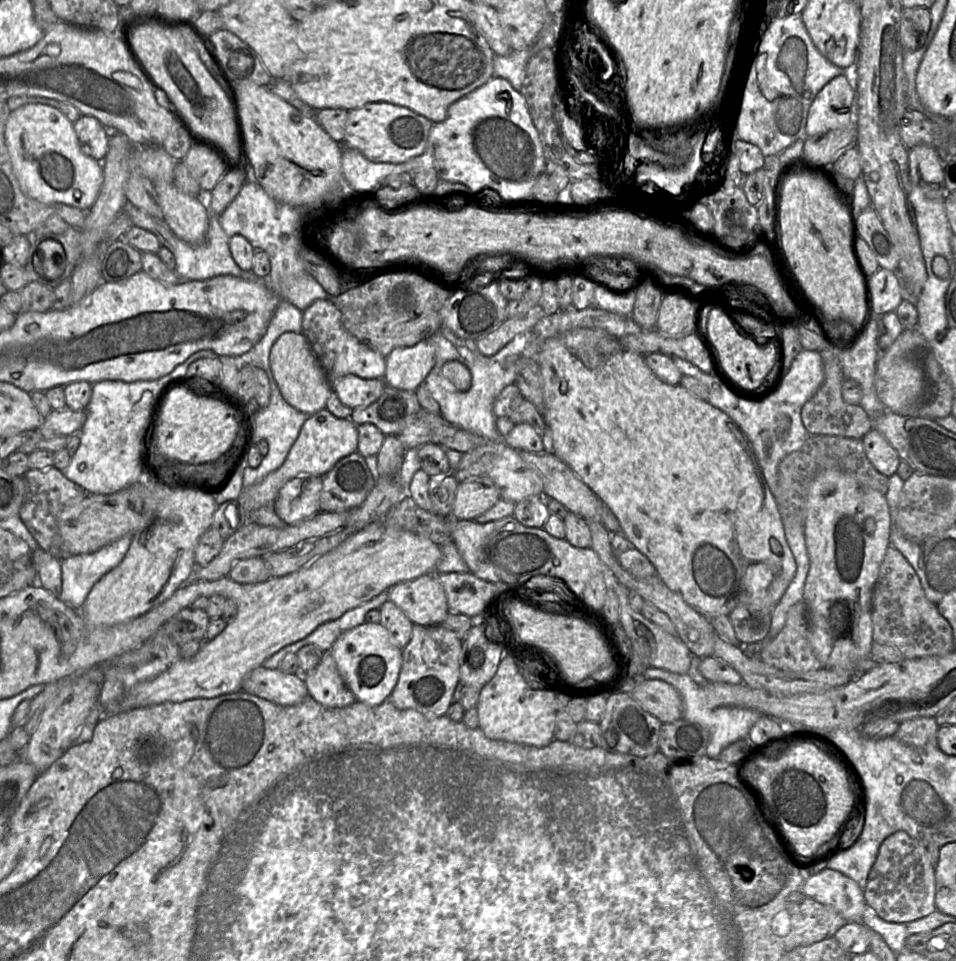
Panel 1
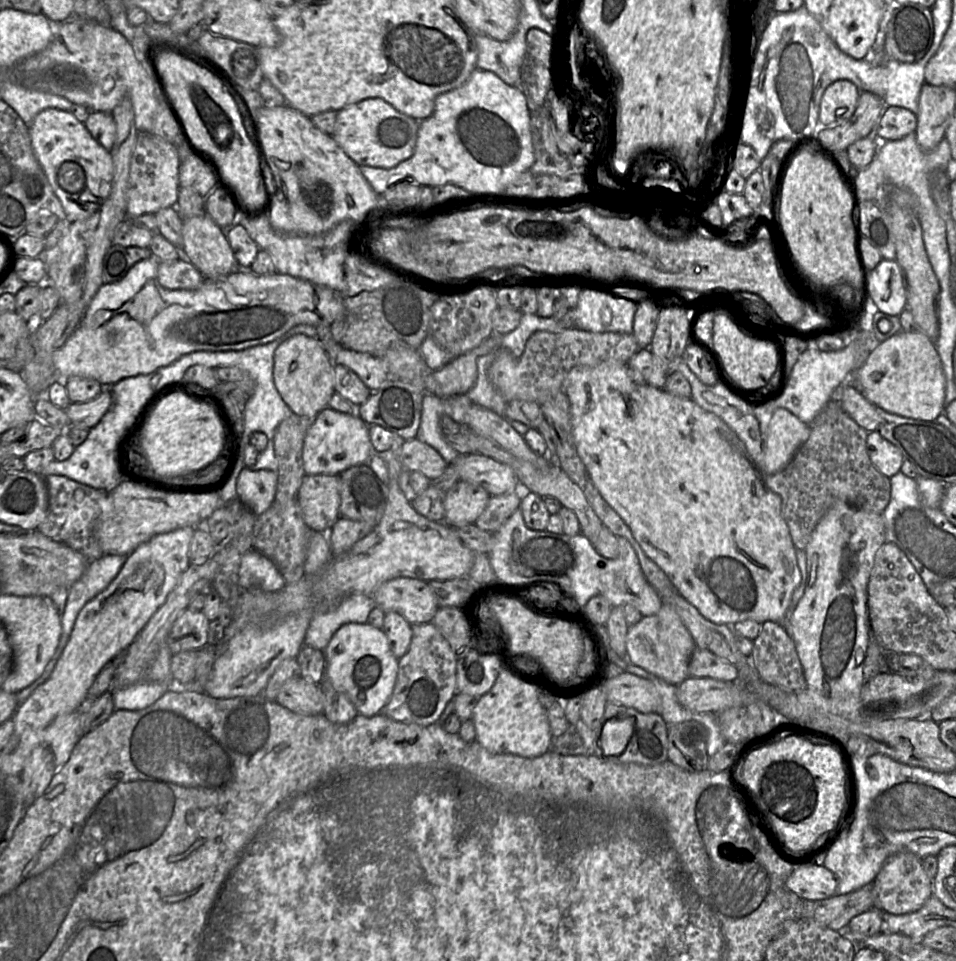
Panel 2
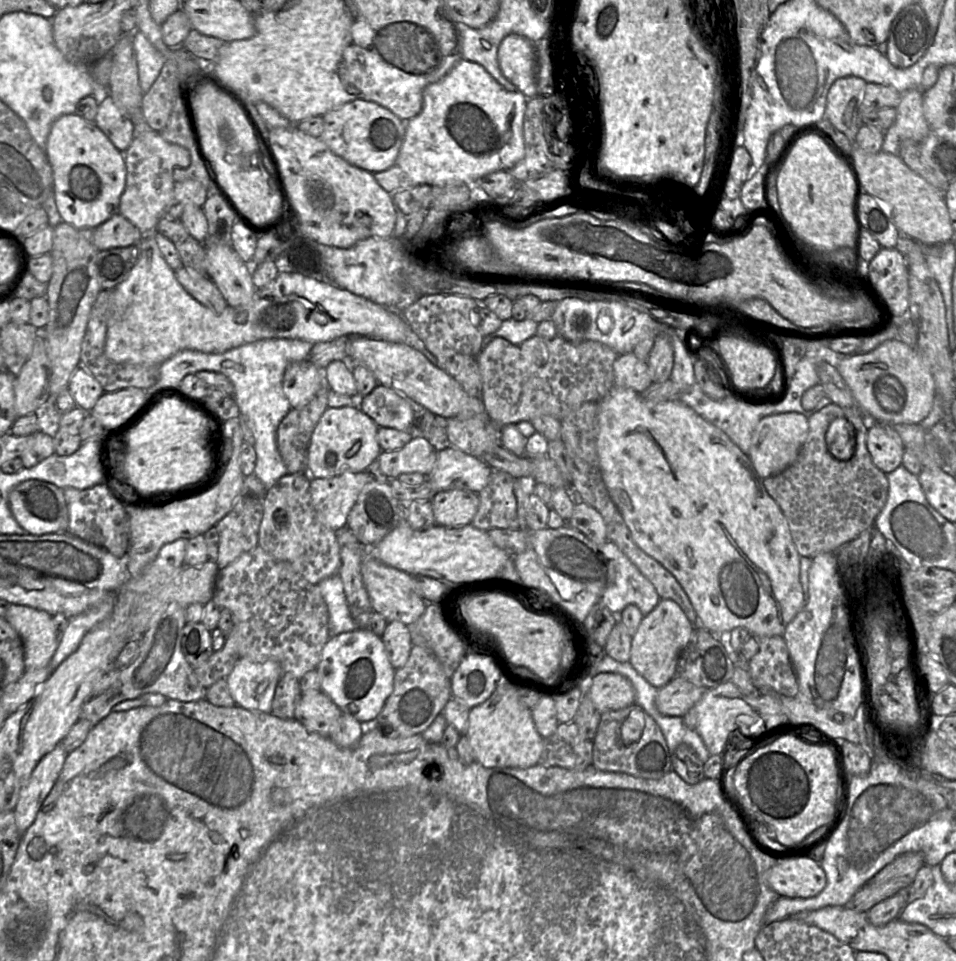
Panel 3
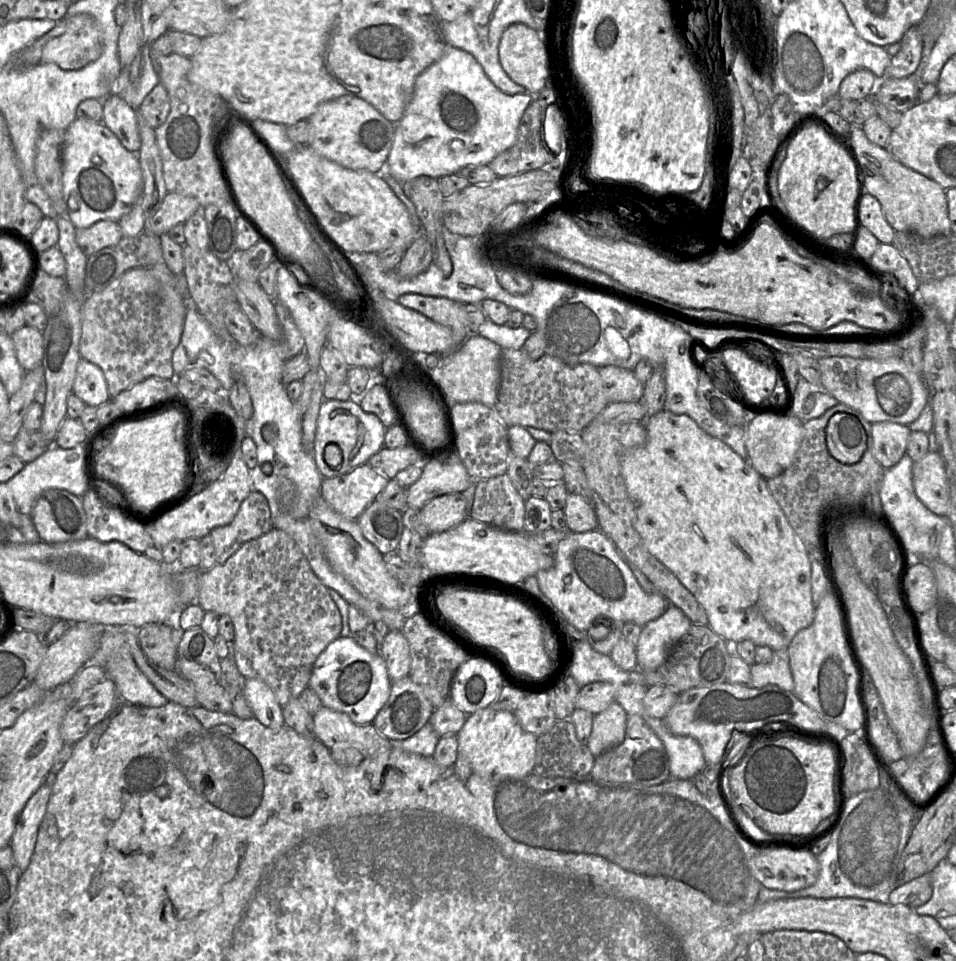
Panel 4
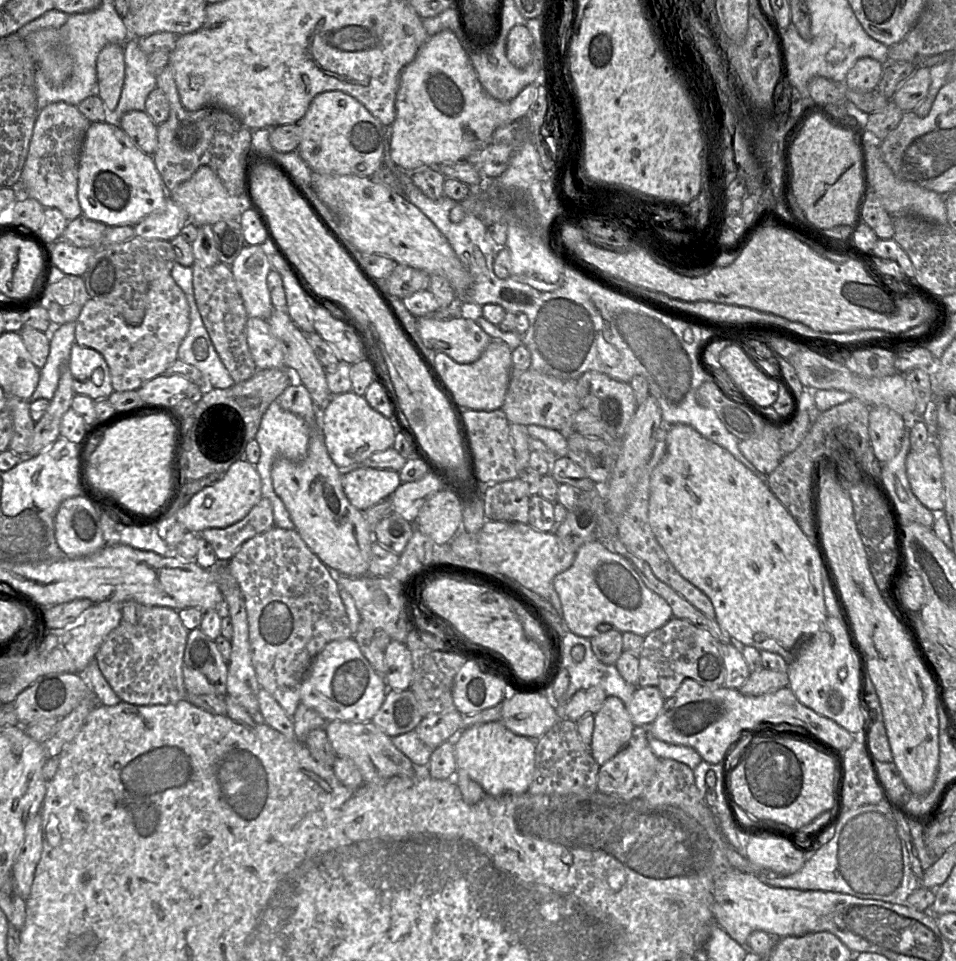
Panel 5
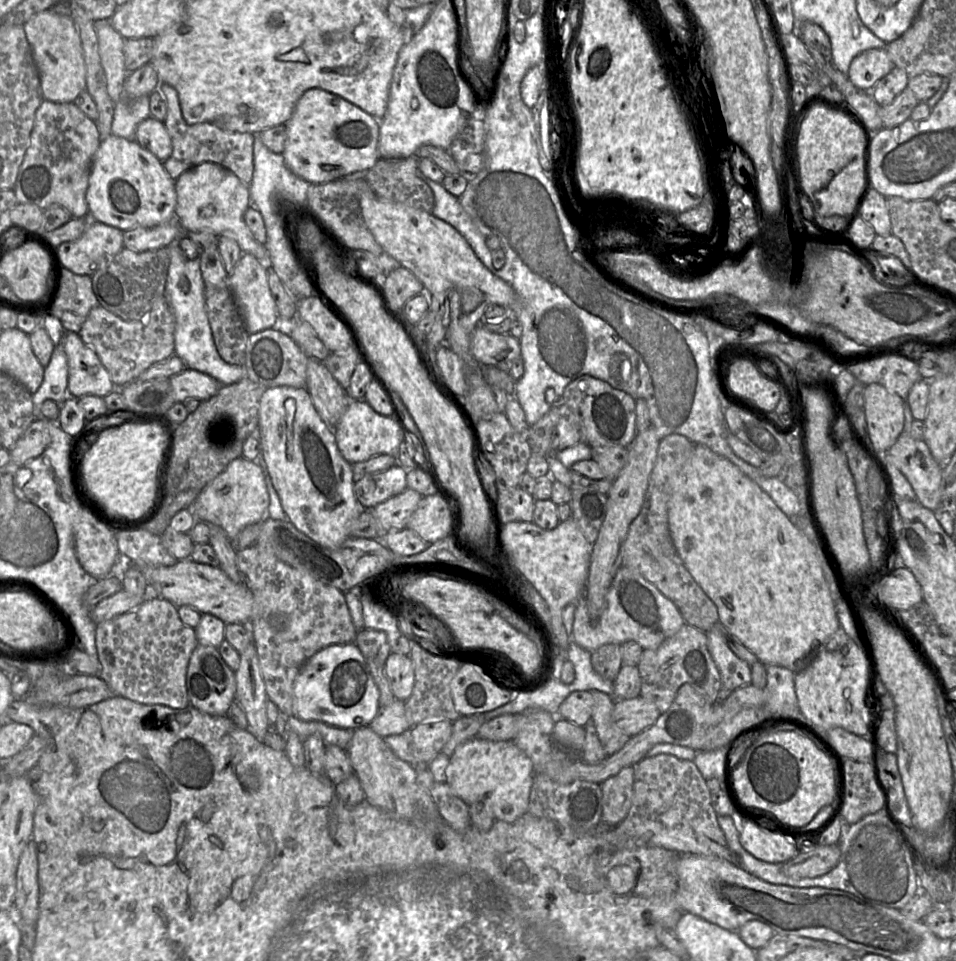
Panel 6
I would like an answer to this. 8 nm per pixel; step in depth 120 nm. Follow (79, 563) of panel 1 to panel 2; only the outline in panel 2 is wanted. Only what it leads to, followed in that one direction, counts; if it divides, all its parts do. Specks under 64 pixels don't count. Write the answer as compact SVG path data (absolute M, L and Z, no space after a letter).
M103 555L101 558L91 560L82 576L69 587L65 611L61 615L62 634L58 647L43 674L32 683L34 687L45 682L53 672L82 608L116 578L127 558L128 555Z

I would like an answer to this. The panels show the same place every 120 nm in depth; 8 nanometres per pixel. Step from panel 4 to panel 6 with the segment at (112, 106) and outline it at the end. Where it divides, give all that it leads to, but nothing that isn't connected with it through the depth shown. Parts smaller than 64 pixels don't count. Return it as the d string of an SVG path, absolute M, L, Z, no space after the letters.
M153 116L138 124L135 140L161 161L167 160L172 154L172 141L164 121L159 121Z

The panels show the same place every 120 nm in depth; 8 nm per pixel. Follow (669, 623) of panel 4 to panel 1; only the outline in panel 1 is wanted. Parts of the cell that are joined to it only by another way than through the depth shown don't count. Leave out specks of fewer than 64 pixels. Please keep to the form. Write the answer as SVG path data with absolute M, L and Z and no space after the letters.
M605 567L603 576L608 583L608 589L616 593L620 605L620 623L628 636L633 652L647 665L677 674L687 674L692 661L692 653L679 636L669 634L659 625L643 616L641 612L632 609L628 601L629 589L621 584L611 569Z

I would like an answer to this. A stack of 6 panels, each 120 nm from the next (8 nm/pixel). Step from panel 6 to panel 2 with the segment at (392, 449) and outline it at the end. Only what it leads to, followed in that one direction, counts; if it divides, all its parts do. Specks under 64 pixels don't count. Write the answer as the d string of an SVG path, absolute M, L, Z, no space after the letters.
M327 406L307 430L302 451L303 467L306 475L339 475L352 466L365 463L373 452L369 425L356 413L341 413Z

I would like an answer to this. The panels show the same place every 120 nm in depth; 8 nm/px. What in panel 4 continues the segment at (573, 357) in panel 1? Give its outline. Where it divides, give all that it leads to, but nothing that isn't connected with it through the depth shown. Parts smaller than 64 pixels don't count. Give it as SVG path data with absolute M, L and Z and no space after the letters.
M662 410L644 420L647 440L643 446L625 451L620 458L621 474L629 496L635 505L634 528L648 551L662 562L694 595L708 616L708 626L725 641L750 640L773 651L787 649L794 636L809 627L814 620L815 606L811 592L811 561L803 544L795 534L785 514L772 496L764 479L748 462L721 440L704 432L687 415Z

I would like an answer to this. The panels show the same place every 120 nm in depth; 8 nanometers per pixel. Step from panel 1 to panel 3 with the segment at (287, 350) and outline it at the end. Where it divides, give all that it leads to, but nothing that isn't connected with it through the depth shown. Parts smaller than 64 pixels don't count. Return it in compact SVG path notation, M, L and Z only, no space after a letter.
M308 359L291 363L283 377L283 392L292 408L306 405L323 385L323 370Z

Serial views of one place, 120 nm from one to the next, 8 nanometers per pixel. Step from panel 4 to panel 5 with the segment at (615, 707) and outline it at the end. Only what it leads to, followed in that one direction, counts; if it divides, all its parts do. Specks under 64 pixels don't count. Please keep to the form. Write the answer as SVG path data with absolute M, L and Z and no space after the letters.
M608 696L594 715L594 729L590 752L599 766L613 758L629 742L634 729L625 704L615 696Z

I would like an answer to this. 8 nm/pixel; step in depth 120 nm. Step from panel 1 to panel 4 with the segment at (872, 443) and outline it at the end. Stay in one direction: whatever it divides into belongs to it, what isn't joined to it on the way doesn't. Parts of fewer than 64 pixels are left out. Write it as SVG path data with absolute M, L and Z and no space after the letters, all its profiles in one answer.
M876 422L871 427L873 454L883 469L895 466L906 453L911 430L908 425Z

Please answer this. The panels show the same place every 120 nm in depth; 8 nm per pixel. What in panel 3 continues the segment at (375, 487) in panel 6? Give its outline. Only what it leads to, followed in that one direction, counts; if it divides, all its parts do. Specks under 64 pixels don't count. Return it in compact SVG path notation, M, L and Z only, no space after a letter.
M369 471L332 478L311 478L312 504L321 521L334 531L347 527L347 516L363 487L376 478Z

